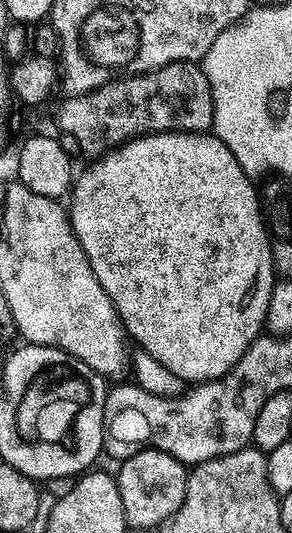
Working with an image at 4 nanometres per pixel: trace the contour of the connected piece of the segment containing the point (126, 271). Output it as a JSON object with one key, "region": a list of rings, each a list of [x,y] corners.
{"region":[[[152,132],[145,136],[112,148],[105,156],[97,157],[91,168],[77,173],[69,193],[68,215],[70,225],[92,266],[92,274],[104,286],[104,294],[112,302],[125,328],[127,337],[138,343],[143,352],[152,354],[160,366],[168,366],[172,374],[187,382],[205,382],[219,380],[225,372],[236,366],[238,359],[248,350],[253,340],[258,339],[266,323],[268,298],[276,283],[276,273],[272,254],[270,253],[271,237],[268,235],[268,224],[264,219],[264,204],[260,192],[254,189],[255,181],[247,176],[245,170],[232,158],[232,150],[220,142],[220,138],[210,132]]]}

